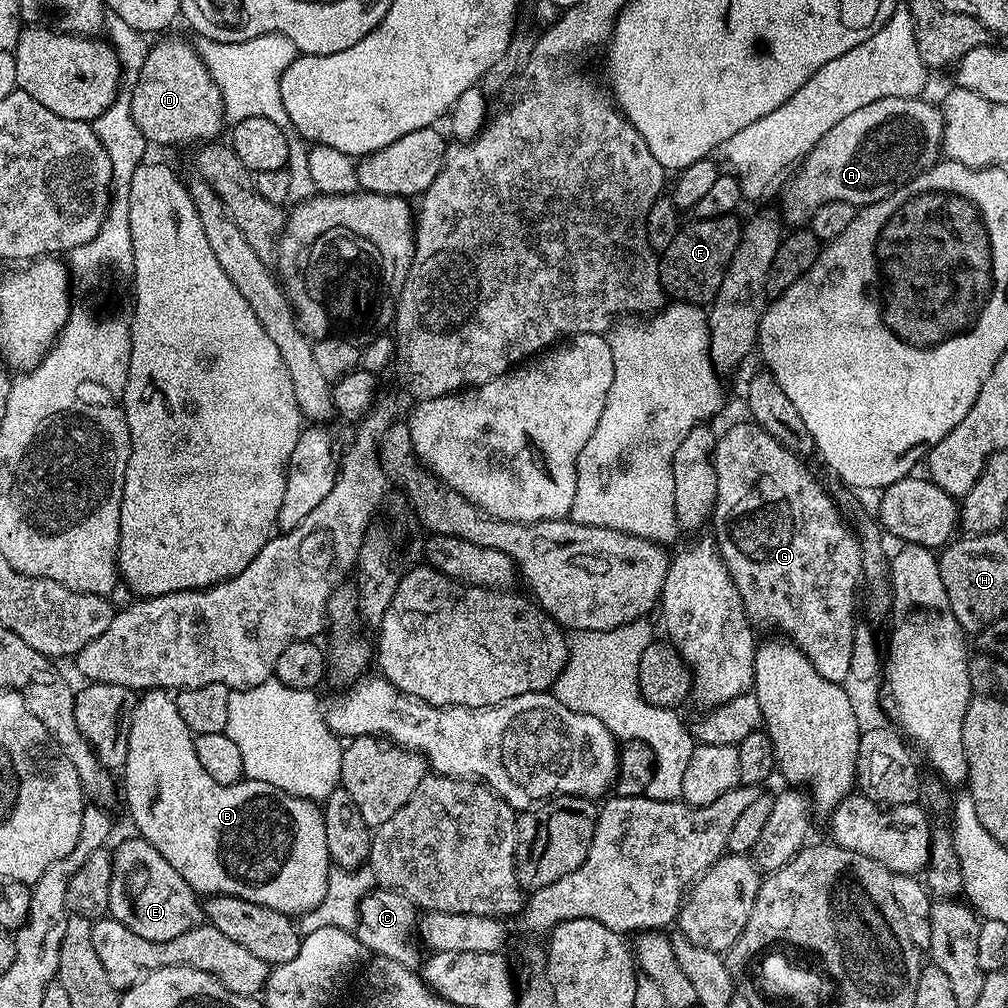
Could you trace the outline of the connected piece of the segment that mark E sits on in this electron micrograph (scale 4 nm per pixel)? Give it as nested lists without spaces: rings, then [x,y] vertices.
[[[143,838],[135,839],[122,841],[112,860],[112,876],[107,877],[107,915],[122,922],[126,930],[134,930],[138,938],[150,938],[150,942],[170,942],[170,938],[178,938],[178,934],[186,934],[186,930],[194,930],[202,922],[201,897],[186,882],[186,878],[182,878],[182,874],[178,874],[178,870],[174,870],[174,866],[170,866],[170,862],[166,862],[166,858],[150,846],[150,842]]]

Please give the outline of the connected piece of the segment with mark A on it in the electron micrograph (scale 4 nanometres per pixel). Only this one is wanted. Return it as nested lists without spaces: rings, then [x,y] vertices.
[[[914,96],[878,98],[878,102],[870,102],[870,106],[862,106],[862,110],[854,110],[854,114],[842,118],[834,130],[826,130],[826,134],[791,173],[792,181],[784,188],[783,219],[788,224],[792,223],[792,226],[804,226],[819,208],[826,206],[826,202],[841,200],[857,206],[873,204],[903,188],[927,168],[933,168],[942,156],[944,114],[937,105],[935,108],[930,101],[924,99]]]

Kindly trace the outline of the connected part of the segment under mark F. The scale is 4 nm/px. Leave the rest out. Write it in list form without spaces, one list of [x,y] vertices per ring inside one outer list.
[[[735,215],[714,218],[692,218],[677,230],[670,246],[659,253],[660,284],[673,301],[685,304],[711,305],[722,285],[723,275],[730,266],[741,240],[741,221]]]

